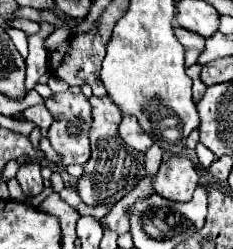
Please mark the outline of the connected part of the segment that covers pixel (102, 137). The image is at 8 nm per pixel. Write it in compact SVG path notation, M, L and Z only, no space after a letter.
M89 97L89 103L93 107L93 125L89 131L91 139L91 159L85 163L85 173L77 181L77 193L87 205L115 205L121 197L129 195L133 191L133 185L141 177L147 177L145 173L145 161L139 159L141 155L127 157L131 153L129 147L121 141L117 127L121 123L121 111L115 107L115 103L109 97Z

